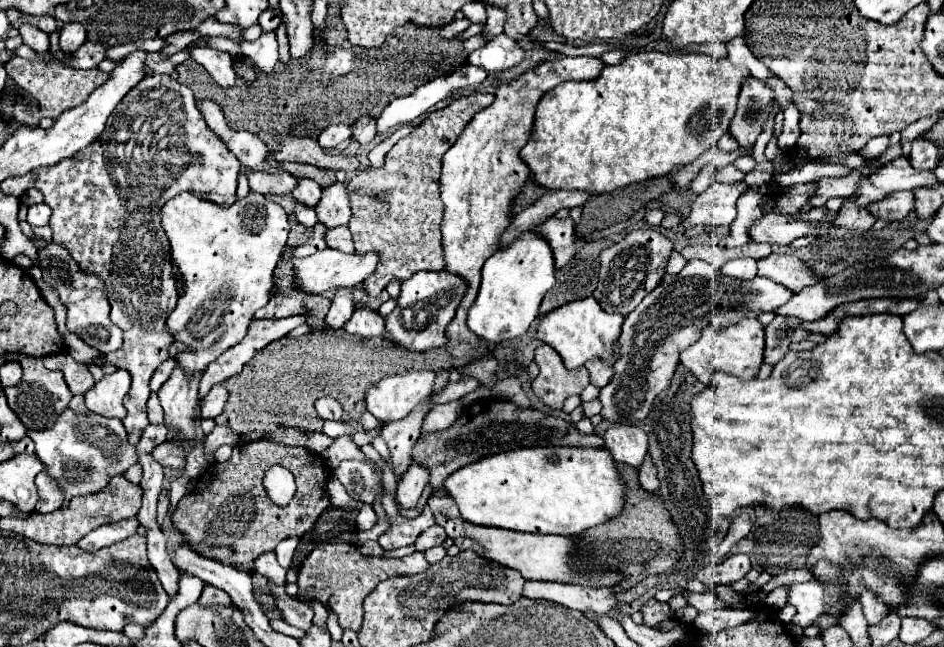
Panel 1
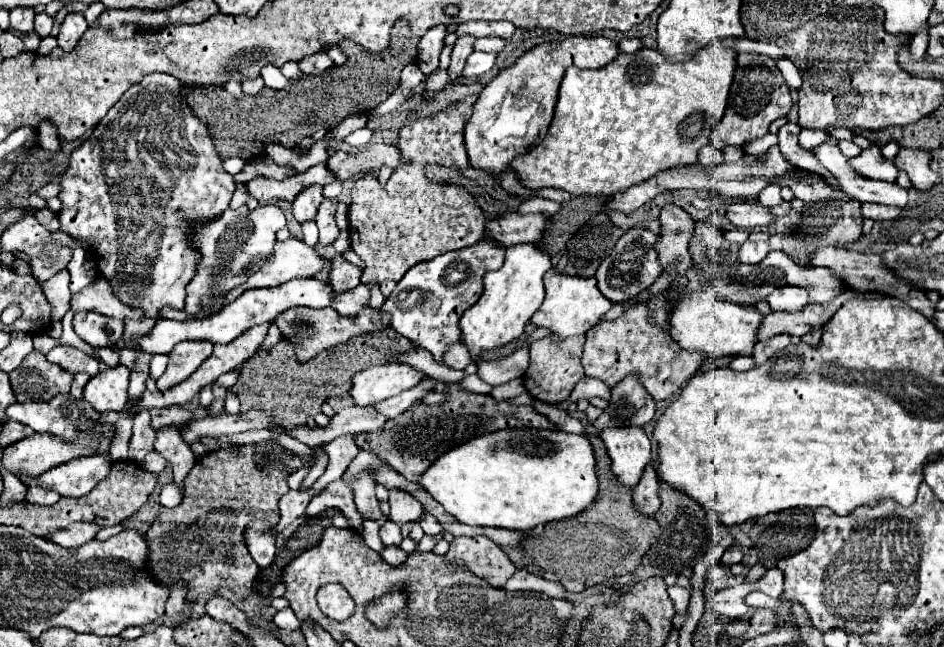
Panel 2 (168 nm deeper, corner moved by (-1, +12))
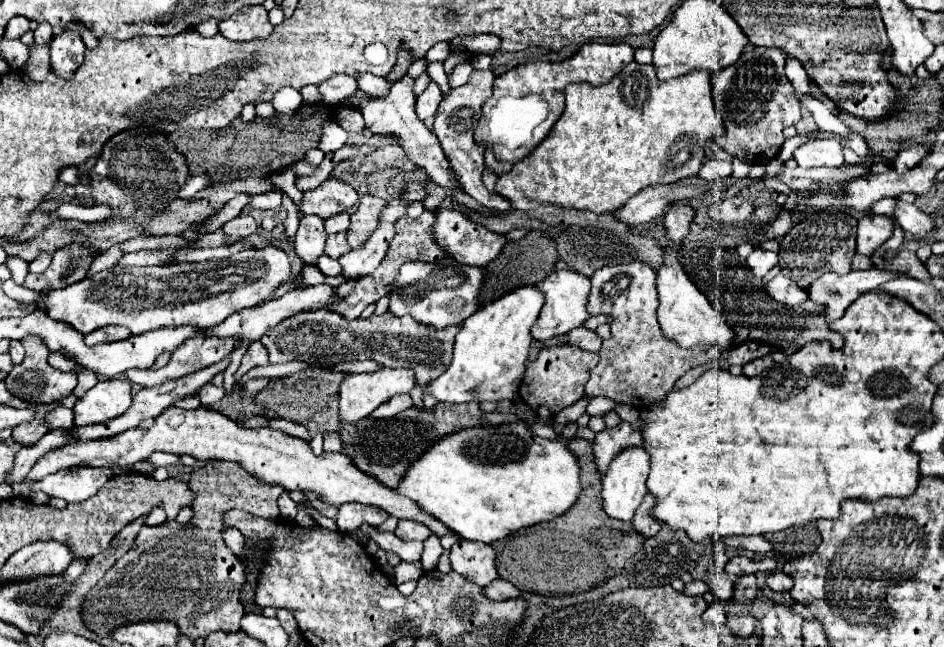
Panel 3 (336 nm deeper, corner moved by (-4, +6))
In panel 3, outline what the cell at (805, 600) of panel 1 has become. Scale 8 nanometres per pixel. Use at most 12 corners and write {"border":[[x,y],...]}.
{"border":[[782,570],[770,572],[766,584],[774,592],[792,588],[792,578]]}

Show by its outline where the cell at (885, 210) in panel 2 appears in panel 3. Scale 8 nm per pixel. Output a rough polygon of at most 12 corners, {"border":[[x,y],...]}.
{"border":[[888,216],[860,218],[856,252],[872,256],[892,236]]}

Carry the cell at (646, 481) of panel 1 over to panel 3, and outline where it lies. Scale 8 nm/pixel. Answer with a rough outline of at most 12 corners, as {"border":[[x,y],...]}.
{"border":[[654,498],[642,500],[634,522],[634,530],[644,538],[660,530],[660,524],[650,516]]}

